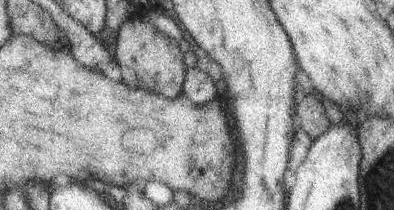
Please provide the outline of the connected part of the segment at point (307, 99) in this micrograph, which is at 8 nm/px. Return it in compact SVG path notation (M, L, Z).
M314 92L307 94L297 105L297 115L299 115L297 117L298 126L303 129L311 141L323 135L330 126L321 104L321 98Z

